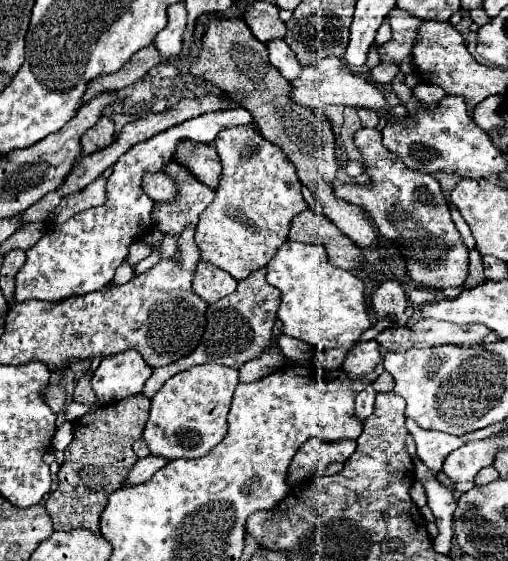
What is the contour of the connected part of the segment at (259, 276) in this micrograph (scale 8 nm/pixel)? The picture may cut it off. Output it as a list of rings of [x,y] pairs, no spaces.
[[[266,268],[252,272],[246,280],[238,282],[236,292],[232,292],[230,296],[224,296],[218,302],[208,306],[208,316],[206,316],[208,326],[204,330],[202,342],[198,344],[196,352],[192,352],[184,360],[178,360],[176,364],[168,364],[164,368],[154,368],[150,380],[142,388],[142,396],[152,398],[172,374],[188,370],[196,364],[216,362],[216,364],[240,370],[246,362],[260,358],[260,354],[272,344],[272,328],[276,322],[278,306],[280,306],[280,290],[266,282]]]

